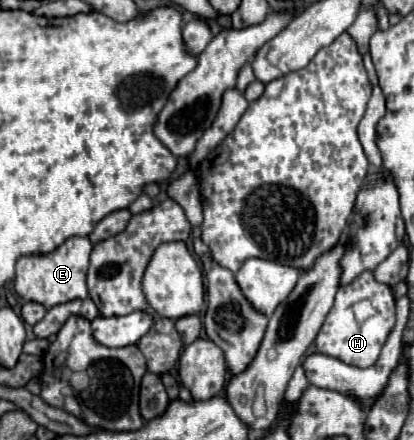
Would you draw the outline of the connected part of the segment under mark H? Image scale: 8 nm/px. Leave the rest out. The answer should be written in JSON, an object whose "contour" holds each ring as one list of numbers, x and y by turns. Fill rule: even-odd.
{"contour":[[363,271,351,285,341,287,337,291,335,303,333,303,317,339,315,339,315,347,323,355,341,359,343,363,353,365,353,367,367,369,377,361,377,357,381,353,381,347,387,341,393,327,395,327,395,299,393,299,391,287,387,287,383,283,377,283,373,279,371,271],[359,301,369,301,375,307,377,315,369,317,363,323,357,323,357,319,353,315,353,305,359,303]]}

